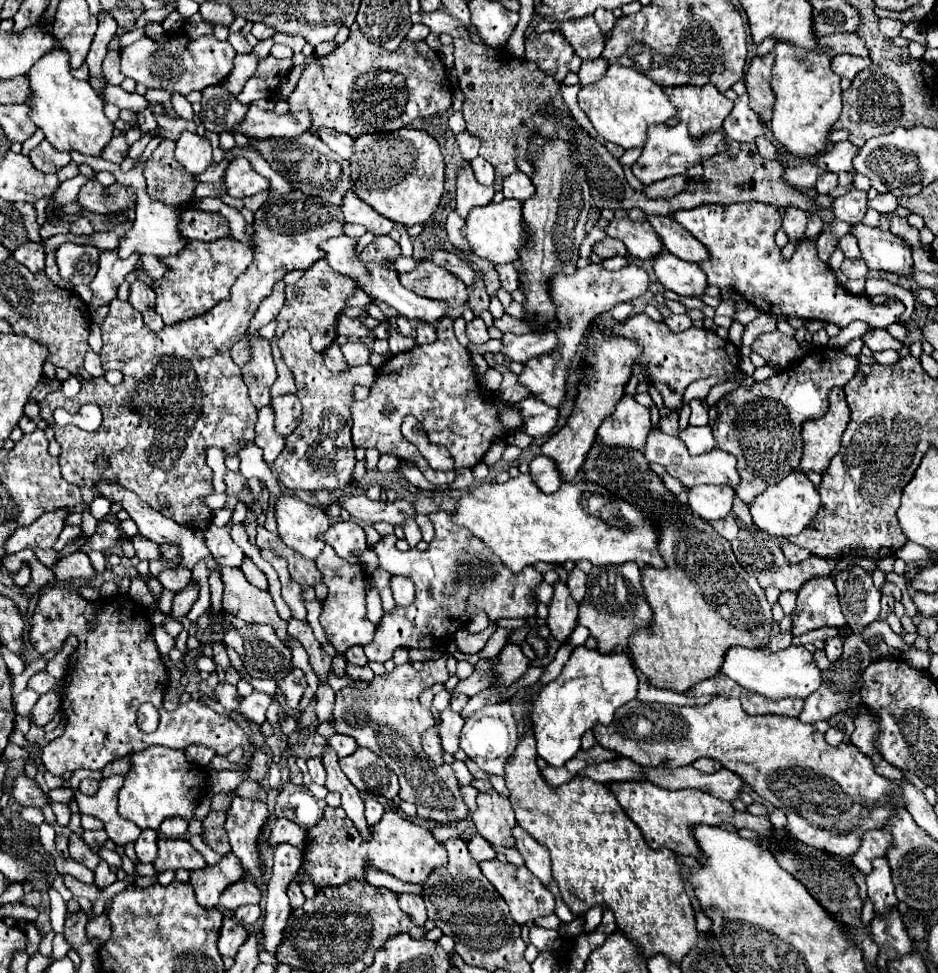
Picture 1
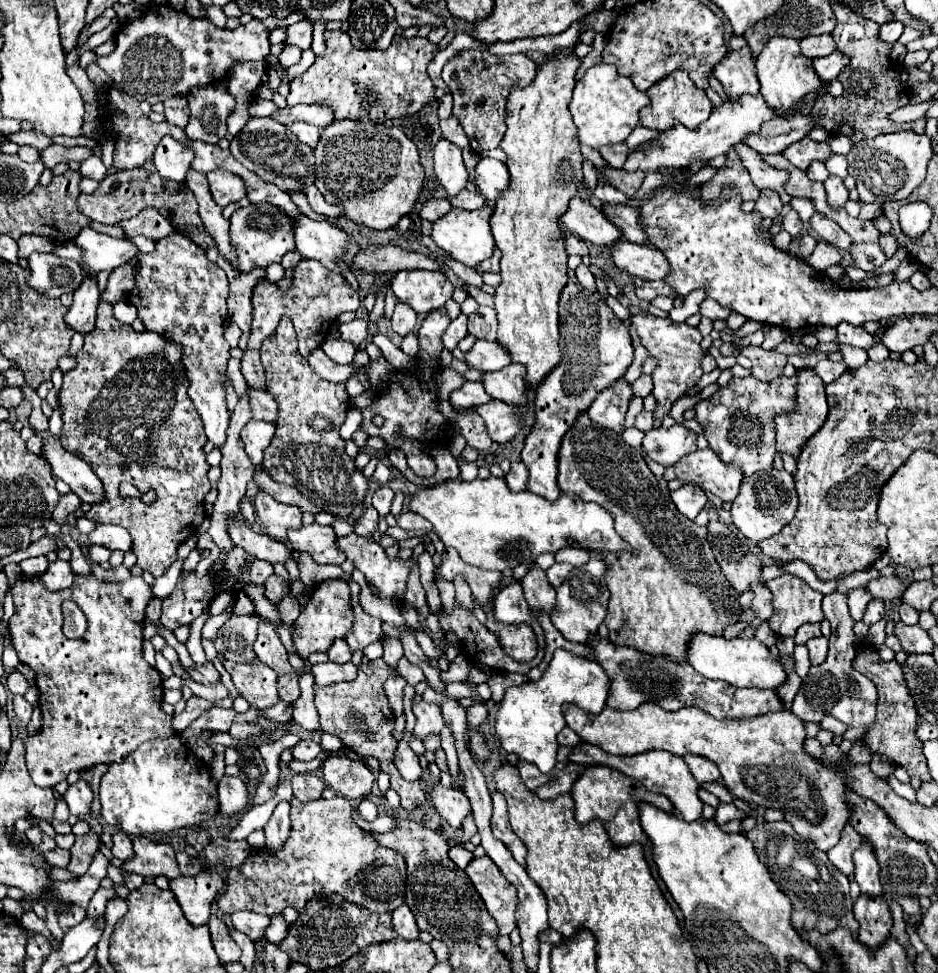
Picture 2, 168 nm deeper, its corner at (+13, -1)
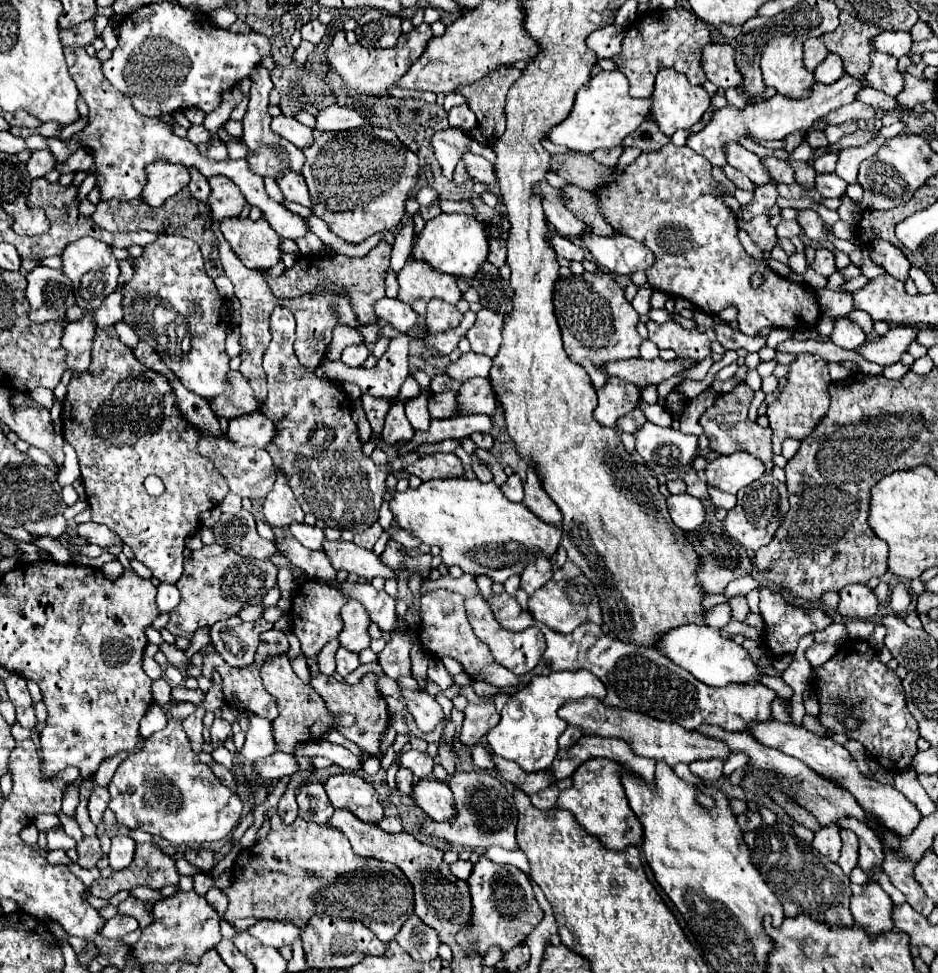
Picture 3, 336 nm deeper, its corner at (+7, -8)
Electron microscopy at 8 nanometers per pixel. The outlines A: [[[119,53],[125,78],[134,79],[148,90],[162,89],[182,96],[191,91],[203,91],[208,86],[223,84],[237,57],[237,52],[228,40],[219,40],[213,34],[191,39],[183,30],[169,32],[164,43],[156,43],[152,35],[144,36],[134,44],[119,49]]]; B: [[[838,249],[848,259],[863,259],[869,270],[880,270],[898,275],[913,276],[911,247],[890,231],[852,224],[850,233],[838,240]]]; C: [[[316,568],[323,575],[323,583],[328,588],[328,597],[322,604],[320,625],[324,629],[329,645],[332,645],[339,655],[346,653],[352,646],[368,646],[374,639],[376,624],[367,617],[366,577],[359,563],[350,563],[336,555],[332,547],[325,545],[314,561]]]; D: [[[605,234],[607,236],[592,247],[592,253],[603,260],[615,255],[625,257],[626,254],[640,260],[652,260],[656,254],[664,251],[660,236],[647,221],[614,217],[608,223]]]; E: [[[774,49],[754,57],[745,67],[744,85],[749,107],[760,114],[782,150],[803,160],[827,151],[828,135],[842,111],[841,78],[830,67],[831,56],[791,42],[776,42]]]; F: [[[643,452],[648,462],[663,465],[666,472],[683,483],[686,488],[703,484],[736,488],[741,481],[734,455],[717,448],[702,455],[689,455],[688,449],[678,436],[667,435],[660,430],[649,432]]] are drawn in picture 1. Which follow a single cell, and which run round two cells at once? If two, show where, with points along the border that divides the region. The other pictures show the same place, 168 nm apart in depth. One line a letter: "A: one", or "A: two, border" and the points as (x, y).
A: one
B: two, border (850, 232), (855, 238), (861, 258)
C: one
D: two, border (607, 236), (616, 238), (625, 247), (627, 253)
E: two, border (773, 50), (774, 58), (769, 86), (773, 92), (774, 99), (771, 118), (768, 124)
F: one

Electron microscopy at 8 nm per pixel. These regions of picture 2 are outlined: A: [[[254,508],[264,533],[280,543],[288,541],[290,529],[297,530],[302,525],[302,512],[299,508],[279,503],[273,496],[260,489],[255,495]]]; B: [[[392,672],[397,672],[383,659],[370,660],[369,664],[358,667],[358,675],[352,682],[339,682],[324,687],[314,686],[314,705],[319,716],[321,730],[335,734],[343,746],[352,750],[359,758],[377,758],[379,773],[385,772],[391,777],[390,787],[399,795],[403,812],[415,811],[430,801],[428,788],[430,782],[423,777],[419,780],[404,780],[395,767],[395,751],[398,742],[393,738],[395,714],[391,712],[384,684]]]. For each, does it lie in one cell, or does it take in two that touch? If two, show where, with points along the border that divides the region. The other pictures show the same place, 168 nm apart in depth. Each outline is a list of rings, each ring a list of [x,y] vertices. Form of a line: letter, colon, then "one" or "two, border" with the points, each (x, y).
A: one
B: one

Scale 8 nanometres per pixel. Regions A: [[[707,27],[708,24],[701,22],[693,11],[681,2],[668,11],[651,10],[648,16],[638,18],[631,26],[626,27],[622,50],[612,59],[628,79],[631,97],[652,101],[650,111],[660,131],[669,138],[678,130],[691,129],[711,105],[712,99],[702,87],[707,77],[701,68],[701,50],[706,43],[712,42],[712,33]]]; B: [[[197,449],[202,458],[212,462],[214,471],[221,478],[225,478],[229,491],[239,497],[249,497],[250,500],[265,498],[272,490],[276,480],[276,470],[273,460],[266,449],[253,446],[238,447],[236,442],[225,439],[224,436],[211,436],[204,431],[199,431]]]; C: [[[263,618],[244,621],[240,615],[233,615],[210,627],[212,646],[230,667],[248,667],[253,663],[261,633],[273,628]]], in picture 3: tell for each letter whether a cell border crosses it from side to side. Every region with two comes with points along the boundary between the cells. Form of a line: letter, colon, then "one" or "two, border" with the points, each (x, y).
A: two, border (701, 86), (692, 84), (670, 66), (662, 67), (655, 75), (650, 98)
B: one
C: one

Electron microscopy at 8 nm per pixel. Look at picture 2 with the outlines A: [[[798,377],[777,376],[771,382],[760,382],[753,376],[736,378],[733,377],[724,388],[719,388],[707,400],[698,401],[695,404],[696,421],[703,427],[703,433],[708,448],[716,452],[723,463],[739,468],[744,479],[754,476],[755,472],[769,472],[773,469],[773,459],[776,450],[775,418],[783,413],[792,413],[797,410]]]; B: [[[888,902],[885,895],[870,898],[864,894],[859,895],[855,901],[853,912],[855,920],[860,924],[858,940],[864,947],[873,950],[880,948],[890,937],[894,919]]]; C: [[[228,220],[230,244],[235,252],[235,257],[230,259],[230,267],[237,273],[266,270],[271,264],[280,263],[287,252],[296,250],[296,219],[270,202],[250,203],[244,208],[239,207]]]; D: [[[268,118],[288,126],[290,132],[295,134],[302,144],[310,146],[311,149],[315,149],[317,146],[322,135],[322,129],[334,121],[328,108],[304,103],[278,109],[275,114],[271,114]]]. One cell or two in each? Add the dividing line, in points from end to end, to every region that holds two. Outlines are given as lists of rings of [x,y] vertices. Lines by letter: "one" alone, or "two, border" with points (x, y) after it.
A: one
B: one
C: one
D: two, border (287, 125), (294, 121), (304, 121), (313, 123), (321, 129)

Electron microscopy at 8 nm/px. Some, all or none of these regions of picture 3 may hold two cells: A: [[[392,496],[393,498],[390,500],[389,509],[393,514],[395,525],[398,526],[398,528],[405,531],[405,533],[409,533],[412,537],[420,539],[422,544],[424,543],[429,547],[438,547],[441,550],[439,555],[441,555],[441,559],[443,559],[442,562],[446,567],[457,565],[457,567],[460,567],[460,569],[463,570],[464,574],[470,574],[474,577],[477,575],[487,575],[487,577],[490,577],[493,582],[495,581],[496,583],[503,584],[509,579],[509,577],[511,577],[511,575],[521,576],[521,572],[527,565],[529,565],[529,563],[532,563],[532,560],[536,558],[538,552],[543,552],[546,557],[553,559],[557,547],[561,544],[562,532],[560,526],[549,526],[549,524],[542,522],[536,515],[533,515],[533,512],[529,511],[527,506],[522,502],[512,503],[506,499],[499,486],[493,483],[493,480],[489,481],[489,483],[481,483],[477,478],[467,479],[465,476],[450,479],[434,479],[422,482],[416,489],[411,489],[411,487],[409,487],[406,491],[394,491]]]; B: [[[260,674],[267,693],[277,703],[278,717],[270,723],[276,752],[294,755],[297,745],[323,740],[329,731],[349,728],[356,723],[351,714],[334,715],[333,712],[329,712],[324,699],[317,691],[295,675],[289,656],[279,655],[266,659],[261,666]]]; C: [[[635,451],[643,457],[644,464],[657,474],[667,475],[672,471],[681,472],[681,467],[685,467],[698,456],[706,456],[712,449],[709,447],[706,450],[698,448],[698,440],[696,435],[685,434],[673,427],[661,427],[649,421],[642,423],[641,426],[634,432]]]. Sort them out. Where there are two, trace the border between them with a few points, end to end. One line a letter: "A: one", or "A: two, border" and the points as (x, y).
A: one
B: one
C: one

